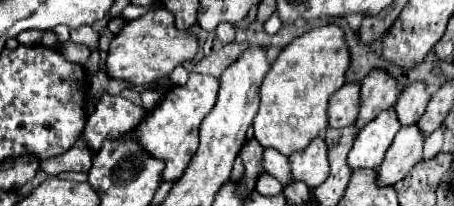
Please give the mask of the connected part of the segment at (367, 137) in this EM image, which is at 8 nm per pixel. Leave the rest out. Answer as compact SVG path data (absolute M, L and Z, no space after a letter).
M383 111L377 119L367 123L357 137L347 155L347 165L355 169L377 169L383 161L387 147L393 143L393 137L401 129L393 111Z

